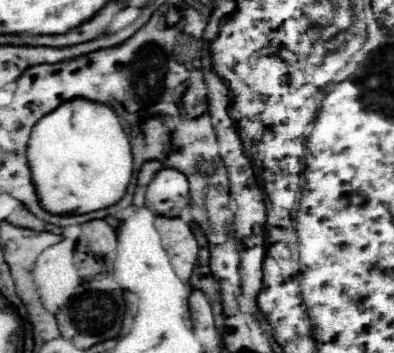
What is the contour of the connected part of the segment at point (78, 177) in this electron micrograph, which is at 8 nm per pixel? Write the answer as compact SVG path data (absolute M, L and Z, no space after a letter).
M85 98L65 100L33 126L27 164L39 204L49 214L87 214L109 208L123 198L133 174L129 138L117 114L107 104Z

